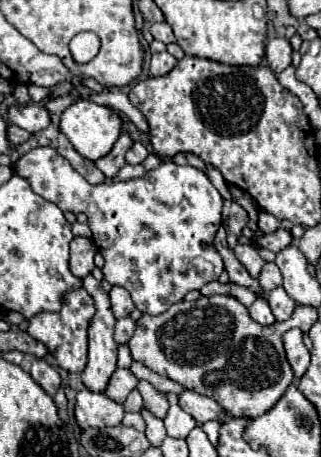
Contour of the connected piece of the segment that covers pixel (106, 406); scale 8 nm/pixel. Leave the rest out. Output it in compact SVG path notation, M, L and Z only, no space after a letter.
M81 389L77 393L77 405L75 405L75 419L79 427L107 427L107 425L119 425L125 415L125 409L121 403L109 399L103 393L93 393L89 389Z

